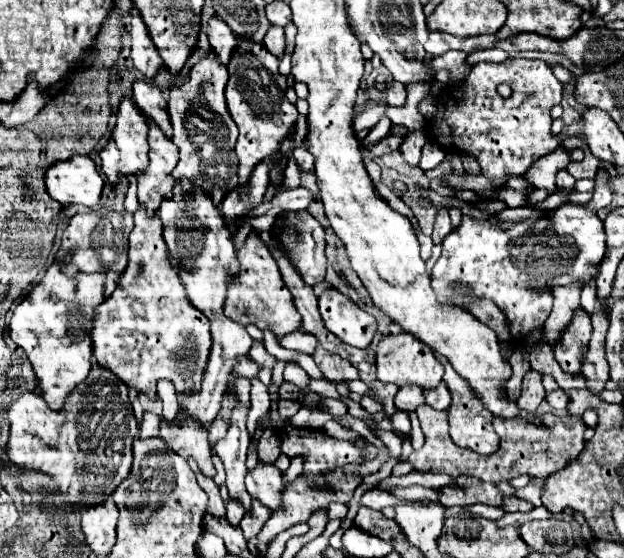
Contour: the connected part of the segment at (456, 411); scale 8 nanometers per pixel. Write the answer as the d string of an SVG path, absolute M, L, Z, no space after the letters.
M433 351L433 353L439 357L441 365L445 367L443 381L447 381L447 387L451 389L451 395L453 395L453 401L451 401L451 407L449 407L449 425L451 425L449 433L451 433L451 439L453 439L459 447L469 447L469 449L473 449L473 451L477 451L477 453L481 453L481 455L491 455L491 453L495 453L497 447L499 447L499 437L497 437L497 433L493 431L493 425L491 425L493 413L483 407L483 403L481 403L481 399L477 397L475 389L453 369L453 365L447 361L447 357L439 355L437 351Z

